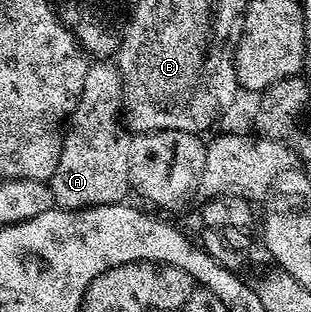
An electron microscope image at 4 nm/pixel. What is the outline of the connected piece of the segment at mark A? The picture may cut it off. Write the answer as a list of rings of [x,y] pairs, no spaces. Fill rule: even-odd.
[[[96,59],[86,71],[82,95],[66,126],[62,155],[50,179],[55,204],[62,209],[89,209],[125,200],[132,189],[130,147],[133,134],[122,120],[124,84],[120,67],[112,59]]]

